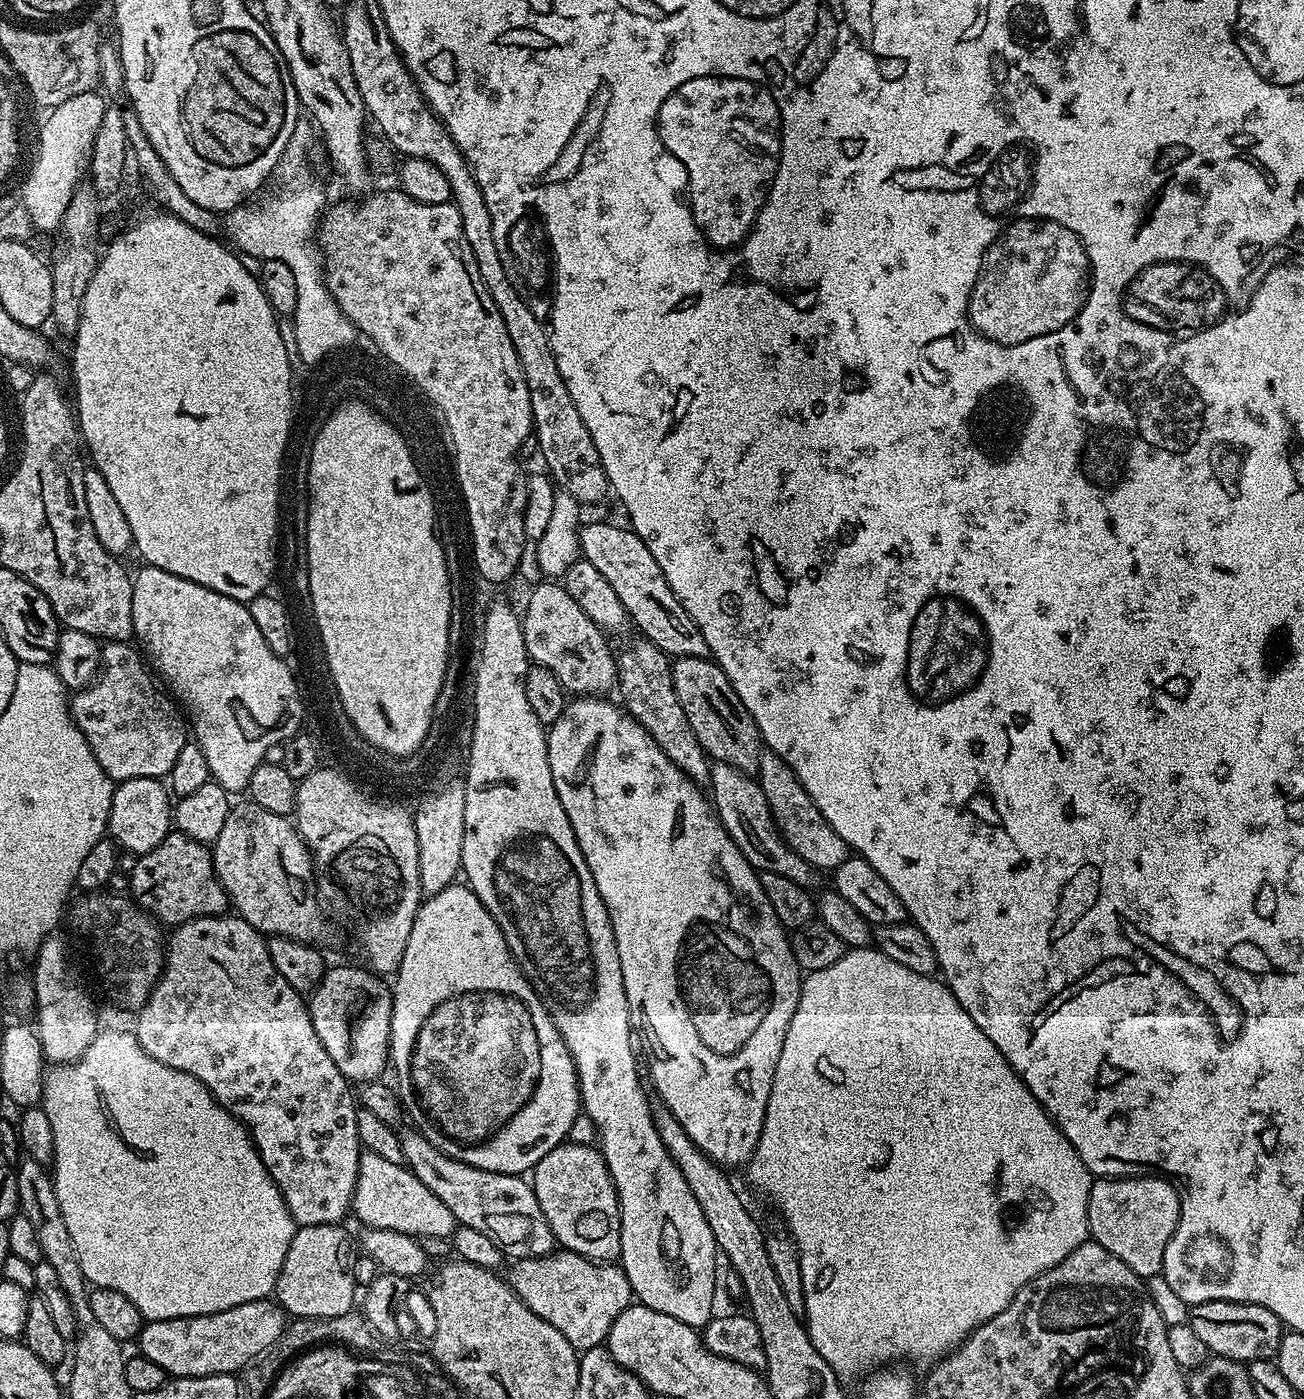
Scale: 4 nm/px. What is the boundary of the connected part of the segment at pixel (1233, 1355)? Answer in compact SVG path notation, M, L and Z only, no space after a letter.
M1228 1299L1191 1305L1187 1324L1194 1330L1194 1334L1198 1334L1201 1342L1206 1342L1211 1355L1241 1362L1272 1360L1285 1333L1280 1319L1270 1314L1266 1306L1239 1304Z

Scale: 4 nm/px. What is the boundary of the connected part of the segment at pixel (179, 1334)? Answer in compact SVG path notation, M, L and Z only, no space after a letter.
M275 1299L242 1302L242 1306L230 1306L230 1310L218 1310L218 1314L202 1314L186 1318L166 1318L165 1320L149 1320L141 1328L138 1337L139 1355L150 1358L157 1366L172 1378L202 1378L203 1376L230 1376L239 1374L264 1352L284 1332L286 1313Z

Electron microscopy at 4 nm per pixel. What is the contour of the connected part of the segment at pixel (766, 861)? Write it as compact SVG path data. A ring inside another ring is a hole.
M716 762L712 764L710 782L707 787L710 789L710 803L716 817L720 820L721 826L728 831L730 838L738 846L738 850L742 850L742 854L752 864L753 868L760 872L773 872L782 878L790 878L790 882L795 884L807 885L809 883L808 879L814 876L813 869L808 867L807 862L801 856L794 854L792 847L780 835L779 828L772 821L772 815L766 802L766 794L762 794L759 779L753 778L734 766Z

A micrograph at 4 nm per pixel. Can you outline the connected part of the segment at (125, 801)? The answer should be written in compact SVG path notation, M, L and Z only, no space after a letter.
M155 776L119 781L112 789L107 835L125 853L133 852L136 858L154 850L174 828L174 804L171 799L168 801L168 796L170 792L165 781Z

